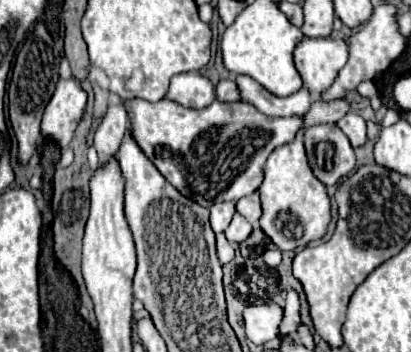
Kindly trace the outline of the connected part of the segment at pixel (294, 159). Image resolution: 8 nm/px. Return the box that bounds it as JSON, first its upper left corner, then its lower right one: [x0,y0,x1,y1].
[258,132,332,250]

